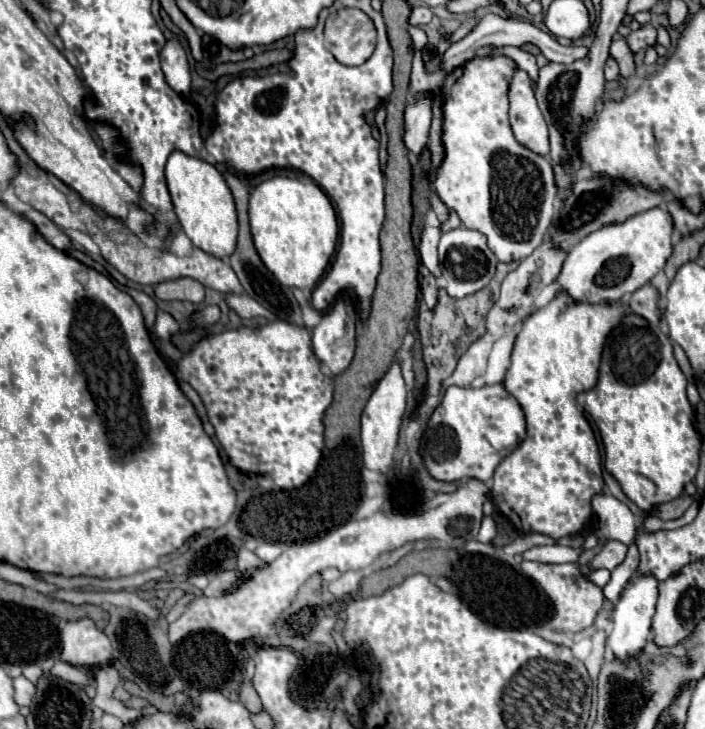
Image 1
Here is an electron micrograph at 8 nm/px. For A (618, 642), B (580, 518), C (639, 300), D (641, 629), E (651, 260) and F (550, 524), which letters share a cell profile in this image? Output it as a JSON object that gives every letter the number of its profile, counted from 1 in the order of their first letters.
{"A":1,"B":2,"C":3,"D":1,"E":4,"F":2}

